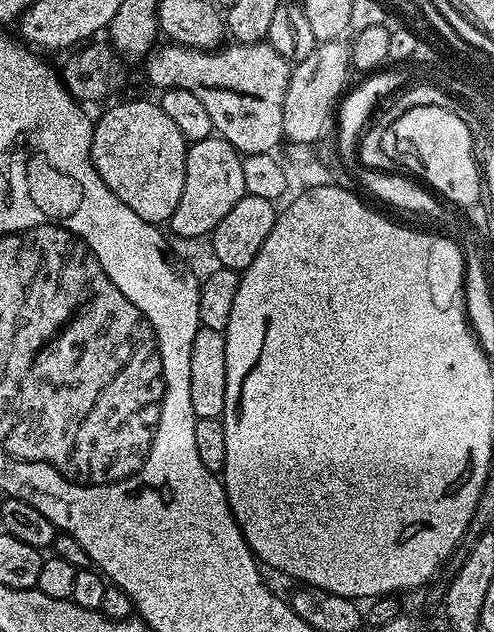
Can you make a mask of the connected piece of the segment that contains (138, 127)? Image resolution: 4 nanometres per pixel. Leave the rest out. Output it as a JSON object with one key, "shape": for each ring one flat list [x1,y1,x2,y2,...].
{"shape":[[131,99,128,103,119,103,111,107,100,119,93,123,95,132,91,138,91,163,95,166,95,172,109,185,109,189,137,217,141,217,146,223,156,225,166,224,173,217,173,209,177,209,177,201,181,201,181,189,185,189,185,157,189,141,177,129,177,125,161,109,158,102,147,99]]}

